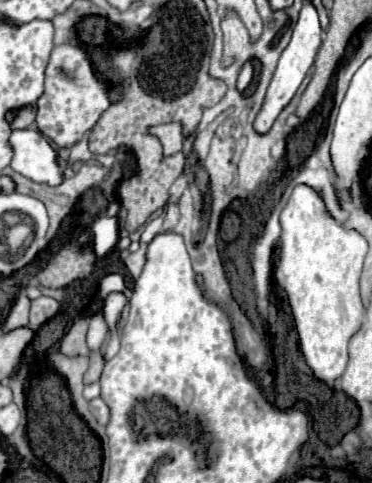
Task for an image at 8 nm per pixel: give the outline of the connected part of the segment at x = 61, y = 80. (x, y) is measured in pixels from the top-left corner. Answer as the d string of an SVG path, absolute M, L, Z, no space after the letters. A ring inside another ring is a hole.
M57 45L45 69L45 91L37 101L37 127L57 147L73 147L111 105L107 85L93 73L87 53L77 45Z

